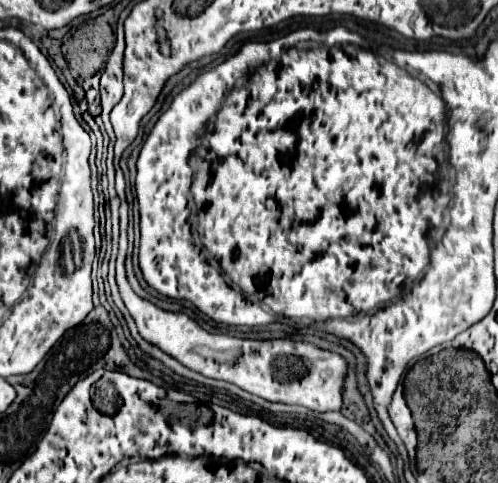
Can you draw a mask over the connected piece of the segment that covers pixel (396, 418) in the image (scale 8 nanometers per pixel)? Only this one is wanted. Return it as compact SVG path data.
M399 384L395 394L393 394L393 400L391 400L391 406L389 406L389 414L391 414L391 420L401 436L401 440L405 442L407 450L409 450L409 456L415 458L415 448L417 448L417 432L415 432L415 426L413 426L413 420L411 420L411 412L405 404L405 398L403 398L403 386Z

